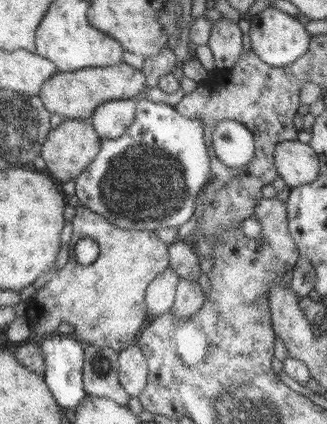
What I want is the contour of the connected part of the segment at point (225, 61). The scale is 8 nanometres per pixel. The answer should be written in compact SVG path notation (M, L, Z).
M222 17L212 22L207 46L215 57L216 70L233 69L233 65L242 58L243 33L239 31L238 23Z

